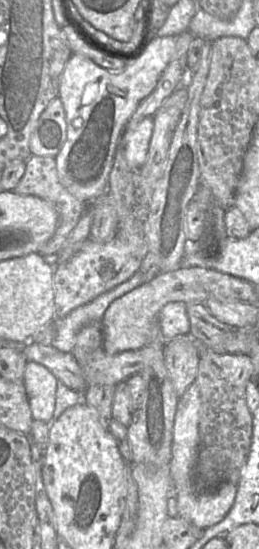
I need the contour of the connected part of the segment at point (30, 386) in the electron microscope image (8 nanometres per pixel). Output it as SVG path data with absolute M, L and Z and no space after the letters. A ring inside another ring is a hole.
M27 362L23 385L33 420L51 423L55 410L58 379L45 366Z

